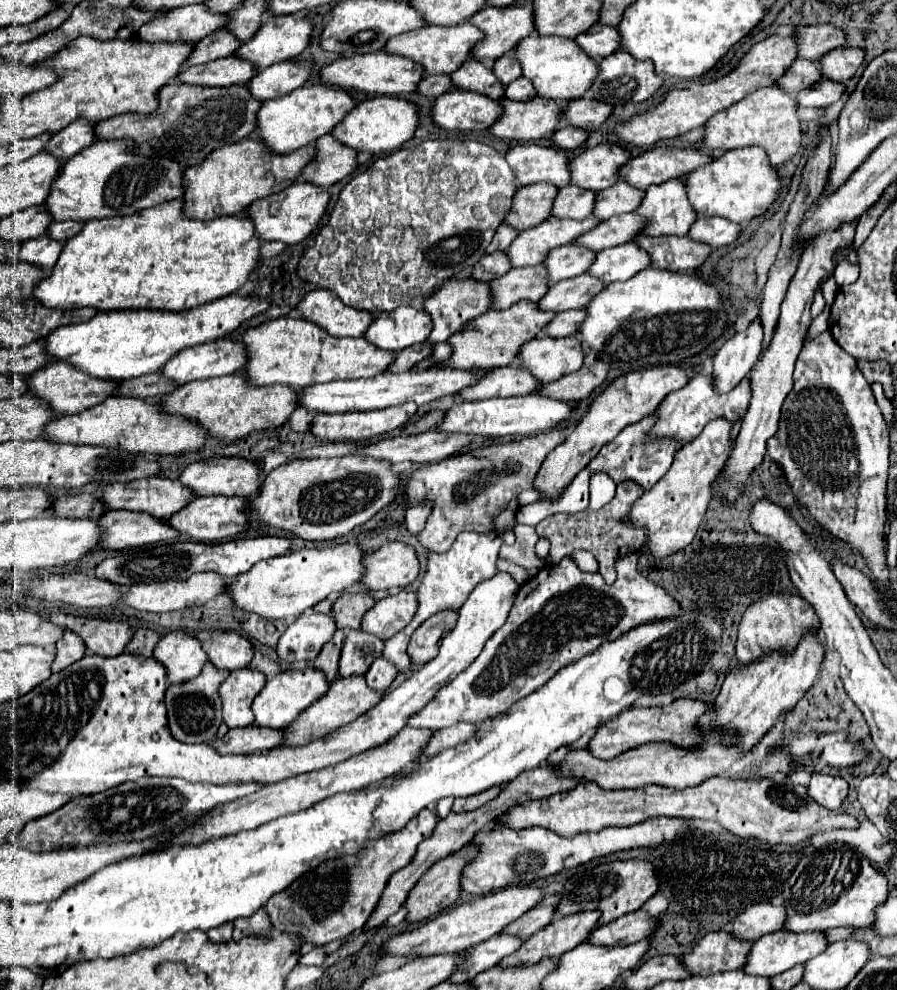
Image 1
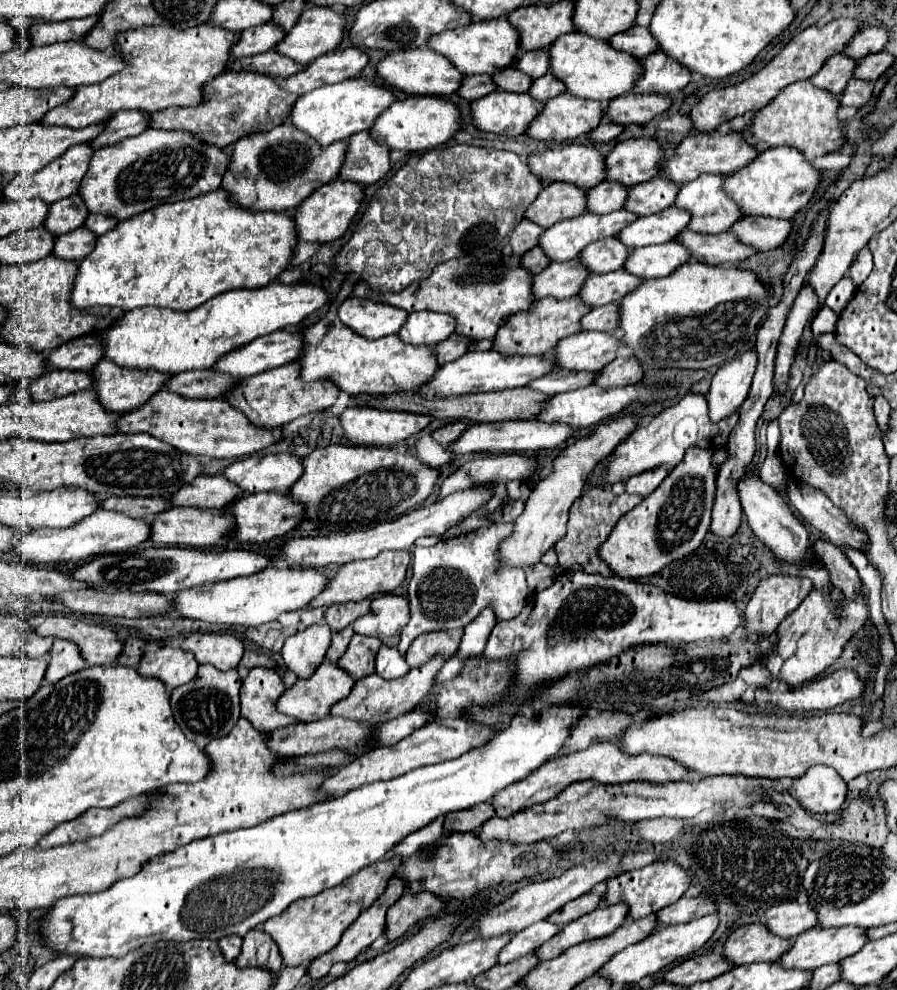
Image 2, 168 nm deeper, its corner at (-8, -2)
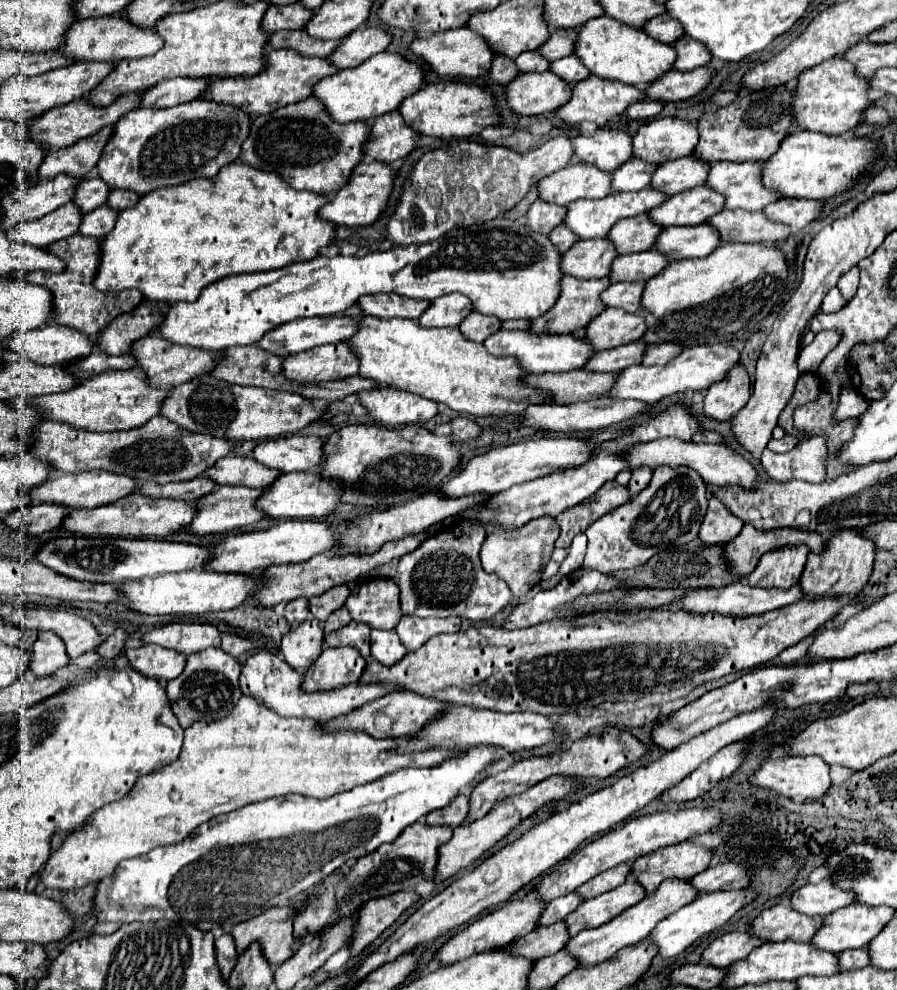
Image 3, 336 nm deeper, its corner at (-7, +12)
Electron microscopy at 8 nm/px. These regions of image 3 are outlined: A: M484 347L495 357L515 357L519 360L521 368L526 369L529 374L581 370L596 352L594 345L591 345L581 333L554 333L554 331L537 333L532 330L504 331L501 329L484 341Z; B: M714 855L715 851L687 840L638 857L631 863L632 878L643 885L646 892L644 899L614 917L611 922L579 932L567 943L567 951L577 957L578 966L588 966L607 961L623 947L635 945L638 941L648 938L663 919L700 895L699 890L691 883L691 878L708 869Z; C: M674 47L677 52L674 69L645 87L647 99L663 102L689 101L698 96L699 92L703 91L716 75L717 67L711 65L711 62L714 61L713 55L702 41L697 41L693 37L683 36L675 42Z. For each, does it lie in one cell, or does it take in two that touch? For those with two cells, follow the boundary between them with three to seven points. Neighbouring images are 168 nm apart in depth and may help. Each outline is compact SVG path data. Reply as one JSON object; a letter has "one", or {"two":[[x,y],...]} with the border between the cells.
{"A":"one","B":{"two":[[690,880],[669,877],[655,890],[646,894]]},"C":{"two":[[710,65],[697,66],[686,71],[674,69]]}}

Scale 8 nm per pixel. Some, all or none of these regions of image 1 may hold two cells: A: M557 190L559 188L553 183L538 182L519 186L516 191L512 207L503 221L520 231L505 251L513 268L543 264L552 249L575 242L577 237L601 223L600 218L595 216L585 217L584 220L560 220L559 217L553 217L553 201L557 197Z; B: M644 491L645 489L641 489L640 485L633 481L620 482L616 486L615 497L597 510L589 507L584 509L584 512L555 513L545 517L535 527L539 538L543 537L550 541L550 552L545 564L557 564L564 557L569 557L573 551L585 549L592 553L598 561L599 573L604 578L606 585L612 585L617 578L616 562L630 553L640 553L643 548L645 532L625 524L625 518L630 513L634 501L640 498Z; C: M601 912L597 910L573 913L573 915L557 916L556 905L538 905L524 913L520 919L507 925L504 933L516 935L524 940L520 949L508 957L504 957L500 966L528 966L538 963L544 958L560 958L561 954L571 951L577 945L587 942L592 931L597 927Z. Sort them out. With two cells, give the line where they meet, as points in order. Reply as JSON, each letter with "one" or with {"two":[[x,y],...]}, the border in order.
{"A":{"two":[[551,216],[535,225],[520,232]]},"B":"one","C":{"two":[[556,915],[545,926],[534,932],[524,941]]}}

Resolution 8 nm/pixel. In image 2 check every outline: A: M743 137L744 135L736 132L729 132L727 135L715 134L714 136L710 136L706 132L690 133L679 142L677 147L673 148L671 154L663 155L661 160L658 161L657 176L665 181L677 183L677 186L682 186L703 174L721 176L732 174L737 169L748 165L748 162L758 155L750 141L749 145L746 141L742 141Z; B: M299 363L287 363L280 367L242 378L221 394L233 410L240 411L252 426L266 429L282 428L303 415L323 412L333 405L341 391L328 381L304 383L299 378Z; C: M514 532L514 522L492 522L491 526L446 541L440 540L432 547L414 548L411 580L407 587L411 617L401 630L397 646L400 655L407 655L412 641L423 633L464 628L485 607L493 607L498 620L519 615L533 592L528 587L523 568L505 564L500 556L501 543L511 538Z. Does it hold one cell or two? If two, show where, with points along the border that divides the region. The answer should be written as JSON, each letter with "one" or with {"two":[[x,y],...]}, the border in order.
{"A":"one","B":"one","C":"one"}

